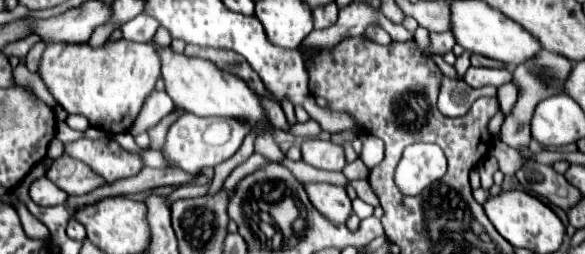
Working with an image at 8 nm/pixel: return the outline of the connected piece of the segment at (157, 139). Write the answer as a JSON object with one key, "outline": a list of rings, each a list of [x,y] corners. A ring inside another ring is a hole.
{"outline":[[[174,108],[168,116],[164,116],[156,126],[152,126],[152,128],[148,130],[148,136],[150,136],[150,148],[152,148],[152,150],[160,150],[160,148],[164,146],[166,132],[168,132],[168,128],[172,126],[172,122],[180,118],[180,114],[182,114],[182,108]]]}

